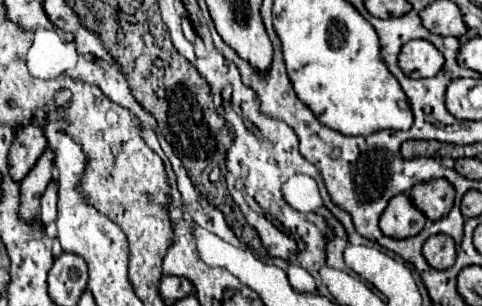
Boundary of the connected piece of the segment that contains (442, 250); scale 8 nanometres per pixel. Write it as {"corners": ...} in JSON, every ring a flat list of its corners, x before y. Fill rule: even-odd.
{"corners":[[445,234,431,236,423,244,423,256,427,264,435,270,447,270,455,264,455,242]]}

